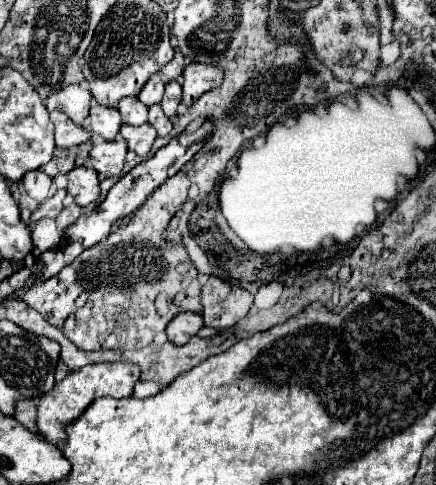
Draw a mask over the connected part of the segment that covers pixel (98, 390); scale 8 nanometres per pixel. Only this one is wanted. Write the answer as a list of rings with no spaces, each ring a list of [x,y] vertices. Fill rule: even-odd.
[[[99,362],[91,366],[83,366],[81,370],[71,372],[63,380],[59,380],[51,392],[43,394],[37,400],[37,432],[43,440],[51,444],[63,444],[65,440],[65,424],[73,422],[79,418],[79,414],[95,400],[101,396],[111,396],[111,398],[127,398],[133,392],[135,382],[139,380],[139,368],[129,362]]]

